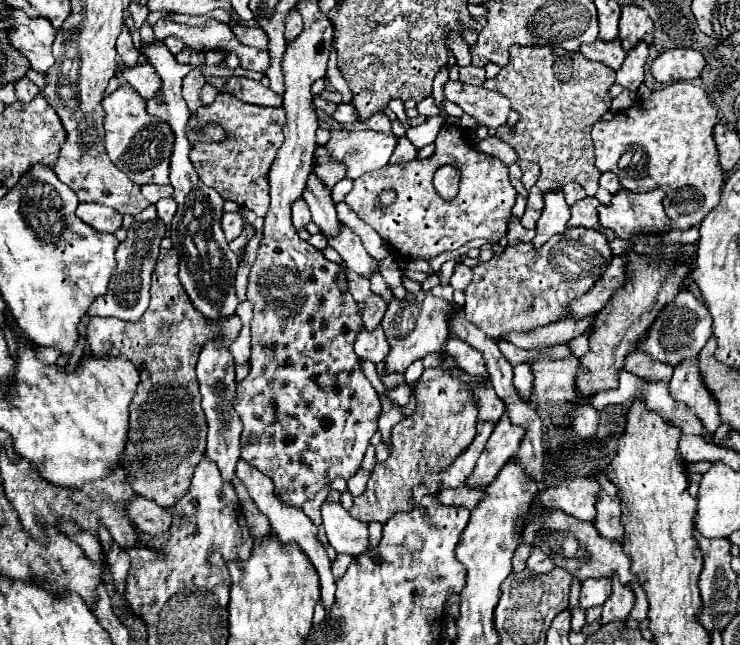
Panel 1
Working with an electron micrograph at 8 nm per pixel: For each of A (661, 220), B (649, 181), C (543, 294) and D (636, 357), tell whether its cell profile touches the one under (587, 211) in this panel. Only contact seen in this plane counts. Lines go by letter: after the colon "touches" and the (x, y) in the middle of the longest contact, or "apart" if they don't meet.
A: touches (598, 214)
B: apart
C: touches (583, 226)
D: apart

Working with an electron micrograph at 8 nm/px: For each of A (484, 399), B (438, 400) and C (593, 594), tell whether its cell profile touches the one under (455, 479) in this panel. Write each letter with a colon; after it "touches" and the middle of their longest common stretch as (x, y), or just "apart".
A: touches (486, 420)
B: touches (455, 456)
C: apart

